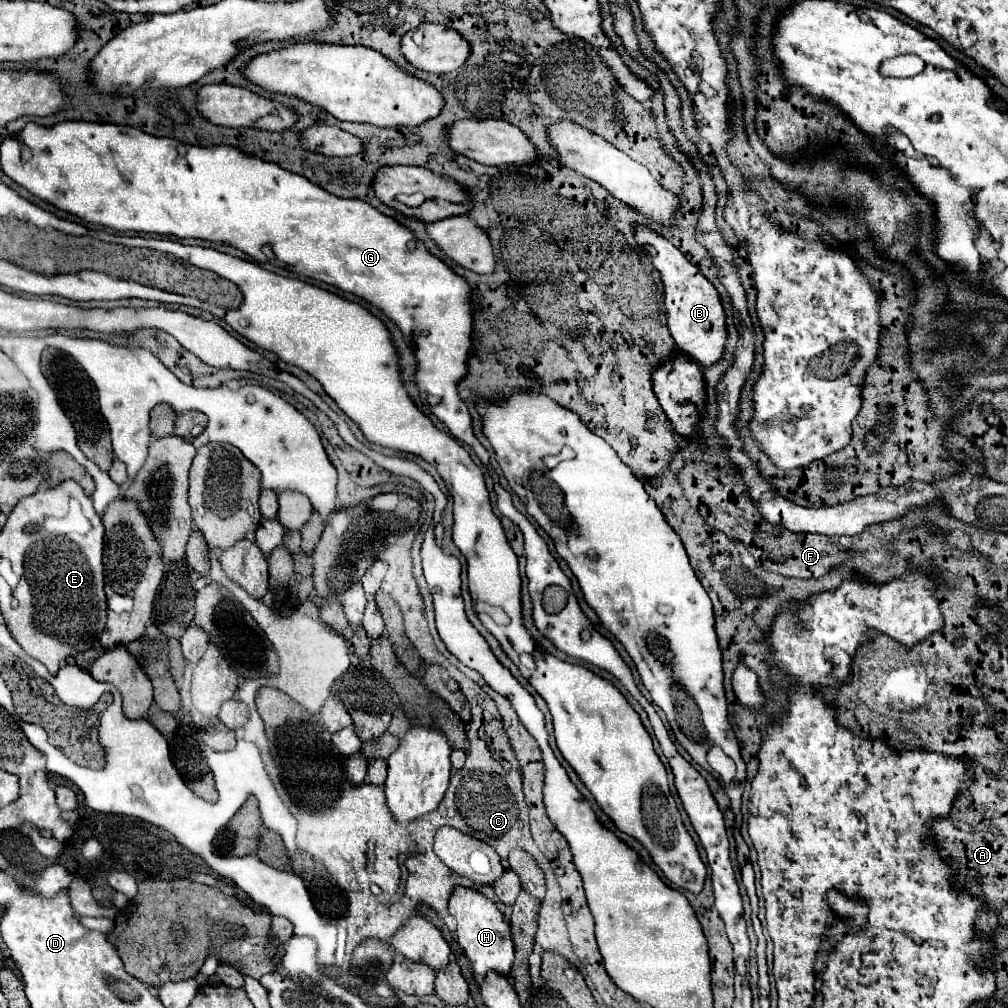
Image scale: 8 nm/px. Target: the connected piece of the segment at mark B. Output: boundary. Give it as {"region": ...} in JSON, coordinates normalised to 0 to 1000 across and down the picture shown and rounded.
{"region":[[[629,223],[629,235],[635,247],[641,249],[645,261],[655,269],[659,281],[659,305],[663,326],[671,342],[688,354],[694,362],[706,362],[714,356],[720,340],[720,313],[710,285],[688,265],[663,237],[641,223]]]}

